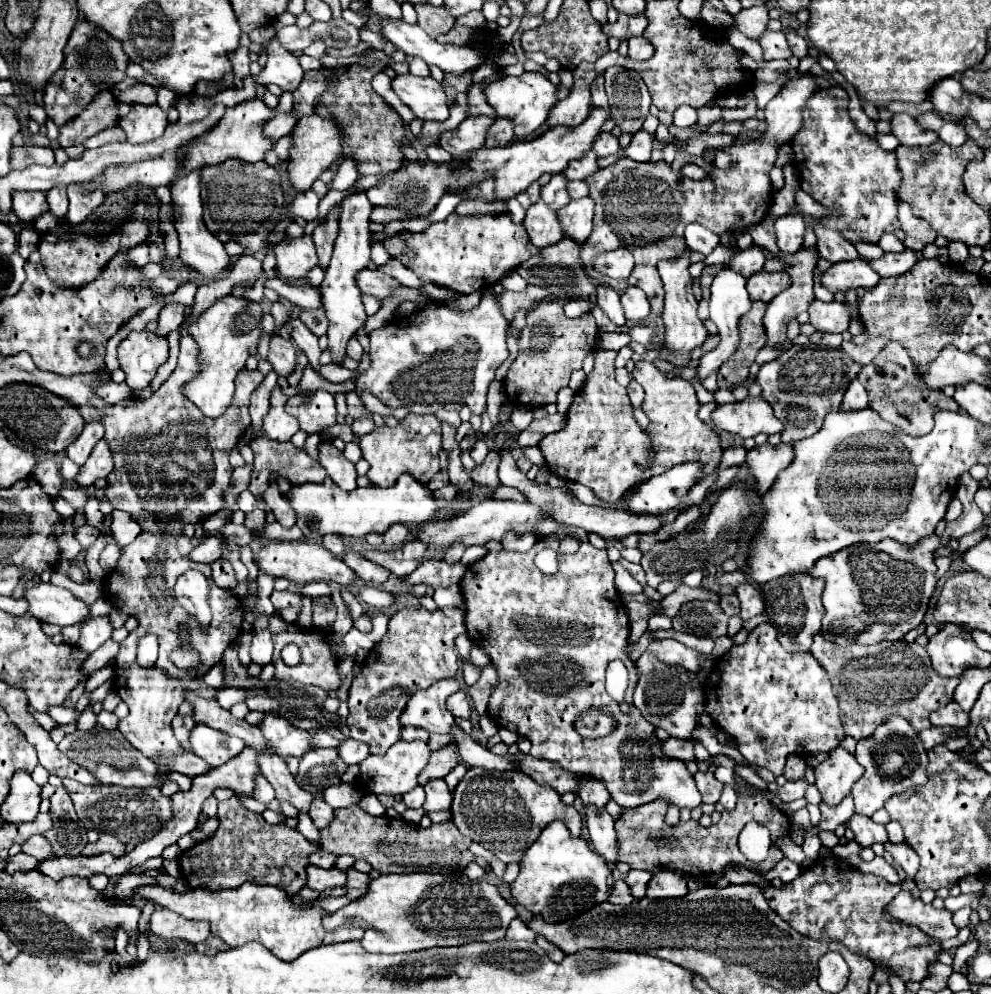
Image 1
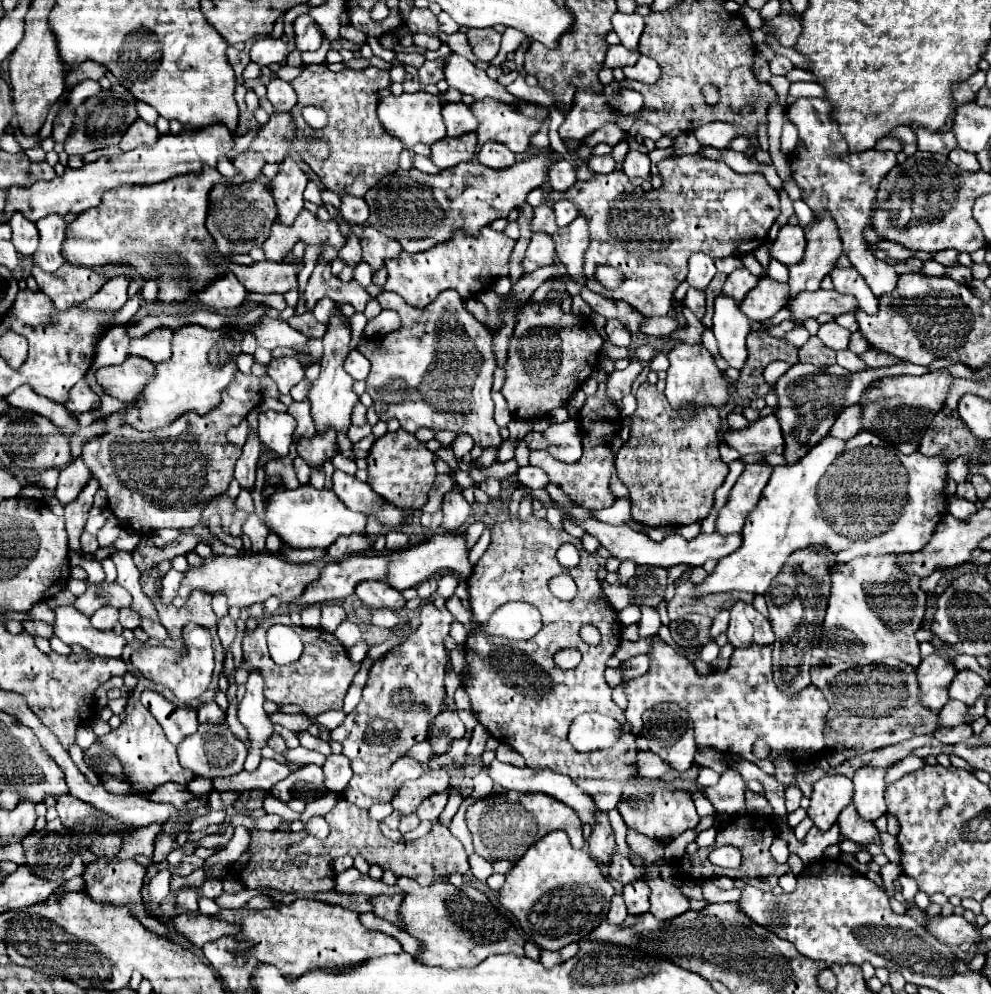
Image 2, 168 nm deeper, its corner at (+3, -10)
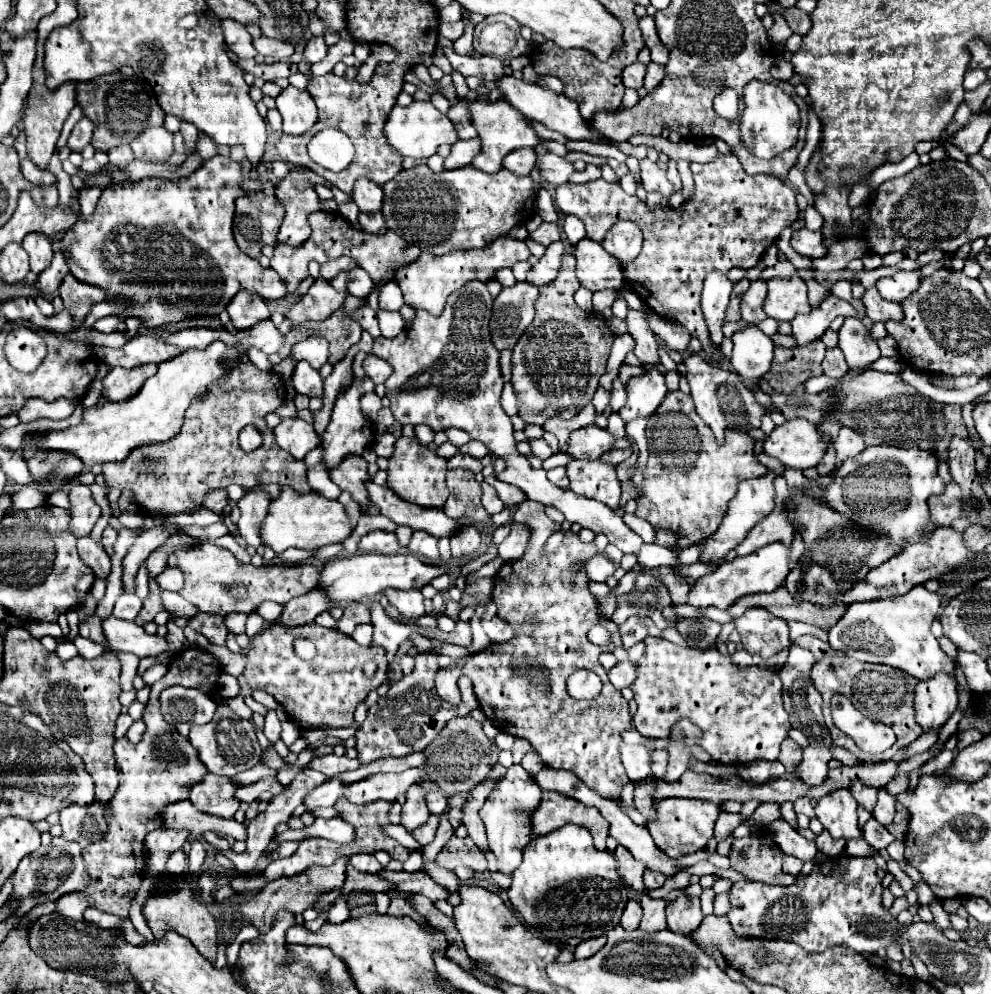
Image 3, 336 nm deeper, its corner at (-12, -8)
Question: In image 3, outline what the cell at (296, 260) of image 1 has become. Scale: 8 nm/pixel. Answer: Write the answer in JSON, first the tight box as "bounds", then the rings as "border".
{"bounds":[66,157,286,329],"border":[[[212,157],[212,161],[206,161],[198,171],[194,171],[190,177],[180,179],[180,181],[160,181],[160,177],[144,177],[144,181],[130,181],[130,183],[122,183],[122,185],[114,185],[110,189],[102,191],[102,197],[92,213],[90,219],[78,219],[76,225],[72,225],[72,229],[66,231],[66,255],[68,255],[68,269],[70,273],[78,279],[84,281],[88,285],[96,285],[100,289],[106,291],[108,299],[118,299],[124,301],[128,305],[134,305],[134,313],[132,317],[142,321],[142,327],[146,329],[158,329],[164,327],[168,323],[178,323],[184,319],[192,319],[192,317],[214,317],[220,315],[228,301],[232,301],[232,297],[246,289],[252,291],[256,295],[260,295],[264,301],[272,301],[272,299],[280,299],[286,295],[286,285],[282,279],[278,279],[274,269],[264,269],[256,259],[250,259],[244,251],[240,251],[240,247],[234,241],[234,233],[232,233],[232,223],[234,223],[234,201],[238,195],[242,195],[242,189],[238,187],[236,179],[242,179],[242,167],[240,163],[234,163],[228,157]]]}

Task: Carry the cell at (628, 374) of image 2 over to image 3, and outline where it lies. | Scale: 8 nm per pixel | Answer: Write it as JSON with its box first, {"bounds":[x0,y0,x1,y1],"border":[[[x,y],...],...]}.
{"bounds":[620,369,668,423],"border":[[[648,369],[646,375],[634,379],[628,389],[626,405],[620,411],[624,423],[636,417],[650,417],[654,409],[660,407],[660,401],[668,395],[668,387],[664,383],[664,375],[660,369]]]}

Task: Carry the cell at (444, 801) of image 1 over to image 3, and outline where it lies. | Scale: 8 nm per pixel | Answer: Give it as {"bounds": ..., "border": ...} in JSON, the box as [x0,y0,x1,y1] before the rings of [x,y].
{"bounds":[426,791,448,815],"border":[[[430,791],[426,795],[426,803],[428,803],[430,813],[434,813],[434,815],[442,815],[448,809],[448,799],[444,797],[442,791]]]}

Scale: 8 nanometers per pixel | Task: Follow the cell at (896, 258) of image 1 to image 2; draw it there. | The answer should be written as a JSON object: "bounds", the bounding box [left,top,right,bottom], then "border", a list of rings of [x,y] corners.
{"bounds":[787,97,899,297],"border":[[[799,97],[793,101],[793,105],[789,105],[787,119],[799,129],[799,143],[795,151],[789,155],[791,173],[803,191],[801,199],[813,209],[815,217],[821,219],[827,209],[829,215],[835,219],[841,241],[843,241],[843,251],[853,263],[853,267],[863,275],[873,295],[875,297],[889,295],[897,285],[899,273],[891,265],[885,265],[875,257],[863,233],[871,227],[871,221],[873,221],[877,187],[881,179],[897,165],[897,159],[893,151],[873,149],[873,151],[851,153],[847,149],[847,143],[841,141],[837,121],[833,121],[831,113],[833,113],[833,107],[827,99]]]}

